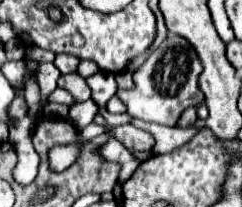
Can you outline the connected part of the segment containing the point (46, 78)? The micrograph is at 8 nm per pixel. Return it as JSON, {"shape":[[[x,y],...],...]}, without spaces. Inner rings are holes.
{"shape":[[[52,62],[40,64],[40,68],[38,68],[38,82],[40,82],[40,90],[42,90],[42,106],[46,104],[44,96],[48,94],[48,90],[56,88],[58,76],[60,76],[60,72],[58,72],[58,68]]]}

